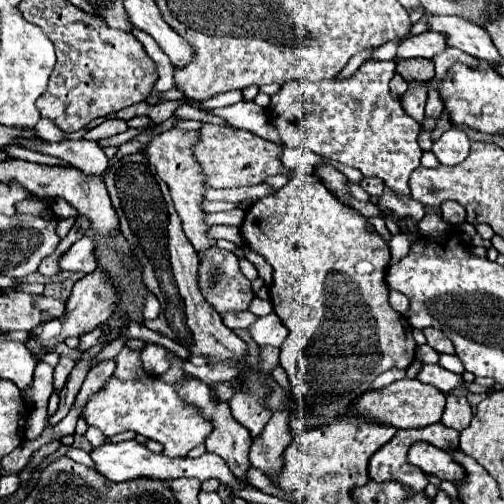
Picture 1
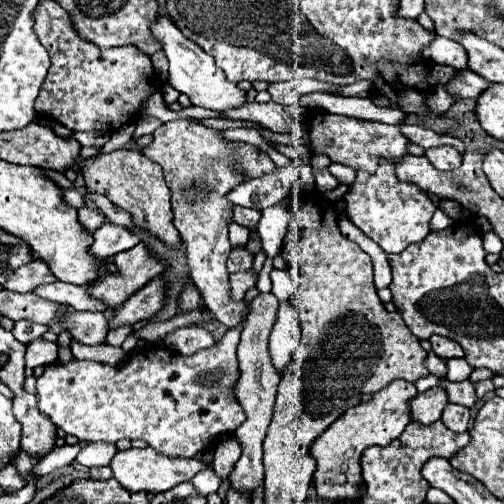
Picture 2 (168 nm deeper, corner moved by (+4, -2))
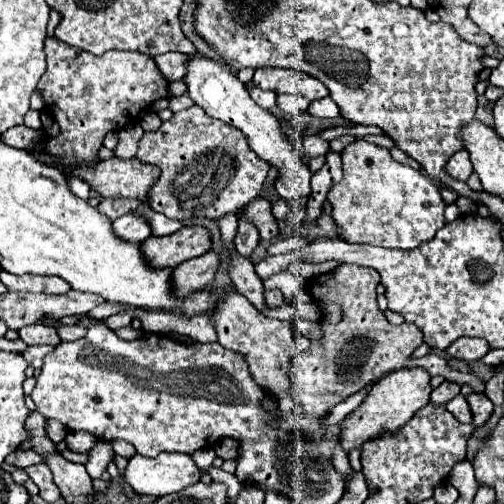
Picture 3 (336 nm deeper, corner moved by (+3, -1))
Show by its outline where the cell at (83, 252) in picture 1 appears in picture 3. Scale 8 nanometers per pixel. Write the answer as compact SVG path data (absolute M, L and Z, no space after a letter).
M124 214L112 222L114 234L124 242L144 242L152 236L148 222L136 214Z

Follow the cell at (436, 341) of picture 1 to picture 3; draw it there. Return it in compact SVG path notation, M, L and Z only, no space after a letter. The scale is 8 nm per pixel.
M458 338L458 340L454 340L444 352L446 352L448 356L452 356L452 358L466 360L466 362L474 362L474 360L480 360L480 358L488 352L488 348L486 348L484 340Z

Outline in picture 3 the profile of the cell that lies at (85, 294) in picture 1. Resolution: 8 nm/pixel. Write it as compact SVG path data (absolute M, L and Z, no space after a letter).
M202 226L180 228L170 236L150 236L142 242L142 256L152 268L176 268L210 250L210 234Z

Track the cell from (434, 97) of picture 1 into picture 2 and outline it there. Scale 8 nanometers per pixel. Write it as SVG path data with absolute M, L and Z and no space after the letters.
M465 69L465 71L459 71L457 77L453 77L453 79L449 81L447 87L449 87L449 91L451 91L455 97L459 97L459 99L463 99L463 97L477 99L477 97L489 87L489 81L485 81L483 77L479 77L479 75L473 73L473 71Z

